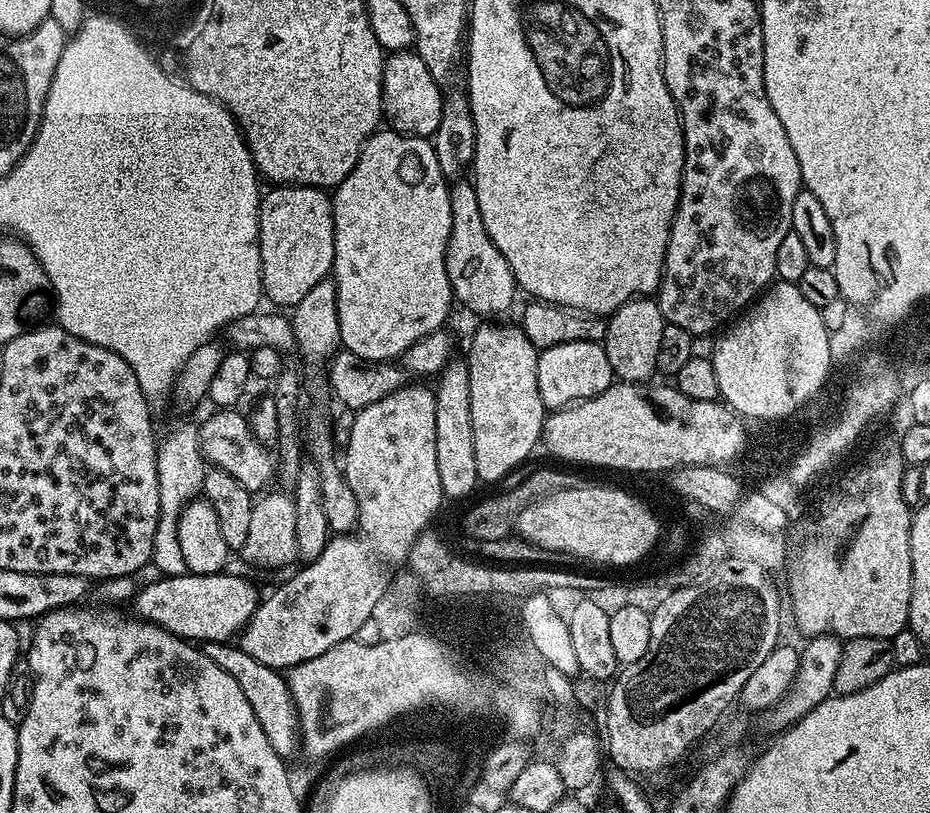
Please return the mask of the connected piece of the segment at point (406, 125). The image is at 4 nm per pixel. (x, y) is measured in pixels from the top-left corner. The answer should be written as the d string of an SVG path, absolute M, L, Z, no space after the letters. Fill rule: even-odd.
M414 50L391 53L384 62L384 81L382 82L383 119L390 123L391 131L402 132L405 136L430 138L442 122L442 106L445 93L441 85L426 70L426 62Z

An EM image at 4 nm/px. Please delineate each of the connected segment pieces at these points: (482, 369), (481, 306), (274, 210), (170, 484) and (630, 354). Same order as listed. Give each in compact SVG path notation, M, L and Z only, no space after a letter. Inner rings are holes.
M484 322L468 344L470 374L470 422L474 426L474 462L478 462L478 481L496 482L508 476L541 443L546 409L538 394L538 350L519 326L504 322Z
M461 178L448 189L450 194L450 242L446 246L446 274L450 278L455 303L469 308L480 318L500 318L512 308L518 285L510 270L510 262L502 258L502 250L494 246L482 222L482 209L478 206L475 183Z
M282 184L269 189L260 201L260 277L263 295L267 299L269 296L277 309L292 310L331 273L334 262L332 197L325 189L309 184Z
M180 424L168 437L159 441L156 450L156 469L158 470L158 498L160 517L158 530L154 534L154 550L151 567L157 568L160 576L182 576L188 572L182 550L178 547L178 517L191 500L197 499L204 490L206 461L200 449L200 434L197 425Z
M633 298L607 317L608 329L603 338L606 358L610 358L613 373L621 381L640 384L657 375L658 342L666 323L659 303L652 298Z

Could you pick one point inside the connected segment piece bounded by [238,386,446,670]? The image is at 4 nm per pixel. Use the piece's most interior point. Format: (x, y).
(390, 464)

